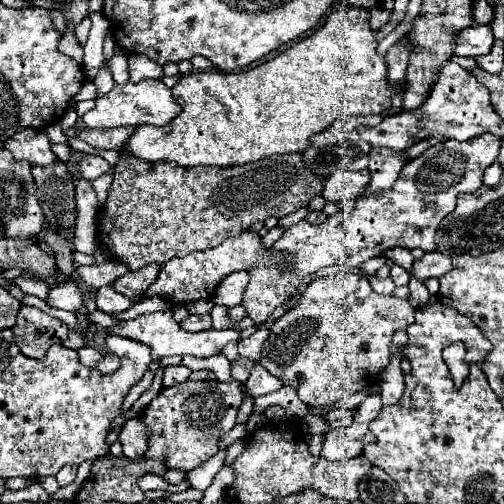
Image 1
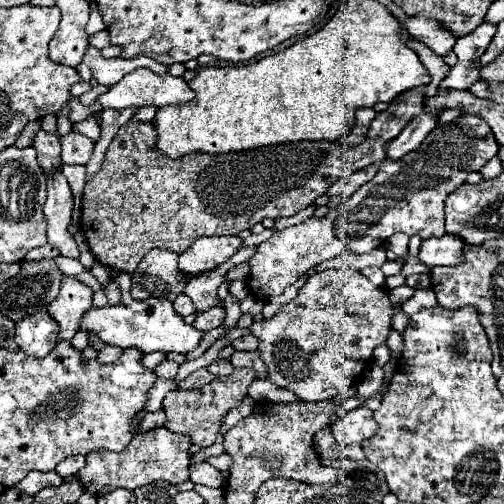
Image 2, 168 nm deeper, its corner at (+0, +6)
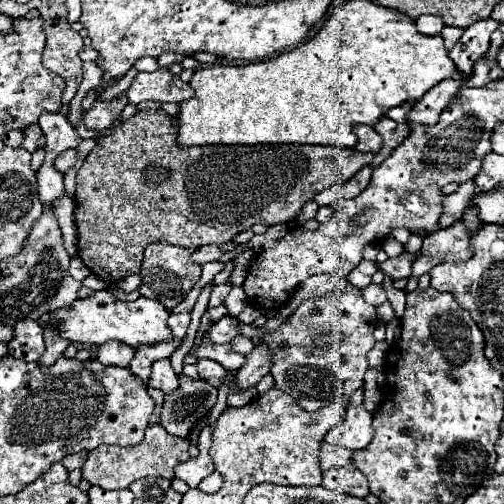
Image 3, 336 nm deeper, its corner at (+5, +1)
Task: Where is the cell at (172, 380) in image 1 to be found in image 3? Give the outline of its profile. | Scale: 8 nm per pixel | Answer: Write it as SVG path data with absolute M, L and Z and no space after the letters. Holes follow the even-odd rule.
M158 359L152 365L152 374L148 383L150 388L160 389L164 393L170 393L178 387L178 375L174 373L170 359Z

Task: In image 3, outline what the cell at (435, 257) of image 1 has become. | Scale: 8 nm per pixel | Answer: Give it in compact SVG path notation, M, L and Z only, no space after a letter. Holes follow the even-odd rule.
M456 221L454 225L440 229L438 233L428 233L424 237L422 255L430 257L442 257L446 261L466 261L474 255L470 247L472 233L462 225L462 221Z

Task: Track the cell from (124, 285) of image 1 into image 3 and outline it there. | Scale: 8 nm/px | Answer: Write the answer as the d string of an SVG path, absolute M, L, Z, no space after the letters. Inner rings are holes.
M152 243L146 247L144 251L144 261L142 261L142 285L140 285L140 293L144 297L162 301L162 305L172 311L186 295L188 291L194 287L194 283L200 279L202 275L202 265L194 265L190 261L190 253L194 253L194 249L186 249L180 245L170 245L170 243Z

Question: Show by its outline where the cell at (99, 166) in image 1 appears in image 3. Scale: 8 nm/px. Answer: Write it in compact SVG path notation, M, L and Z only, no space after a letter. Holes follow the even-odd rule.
M68 149L68 151L60 153L60 155L56 157L56 161L54 161L54 165L56 165L56 169L58 169L60 173L68 171L74 163L76 163L76 151L74 151L74 149Z

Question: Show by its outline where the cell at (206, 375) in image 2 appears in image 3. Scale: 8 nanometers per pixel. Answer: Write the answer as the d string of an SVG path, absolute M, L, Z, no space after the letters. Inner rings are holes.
M180 375L180 387L164 397L160 425L170 435L188 437L194 425L216 405L216 399L216 387L206 381L192 381L186 375Z

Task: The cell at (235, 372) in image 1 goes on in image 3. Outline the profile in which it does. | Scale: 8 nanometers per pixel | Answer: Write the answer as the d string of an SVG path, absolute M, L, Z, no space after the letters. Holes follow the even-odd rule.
M200 359L200 361L196 361L196 367L198 367L198 375L200 375L202 379L228 375L228 371L222 369L222 365L218 365L218 363L212 361L212 359Z

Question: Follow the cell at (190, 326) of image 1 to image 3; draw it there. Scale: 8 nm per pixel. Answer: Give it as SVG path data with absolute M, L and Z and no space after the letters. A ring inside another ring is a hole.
M224 317L210 329L210 339L216 343L230 343L238 333L238 319Z

